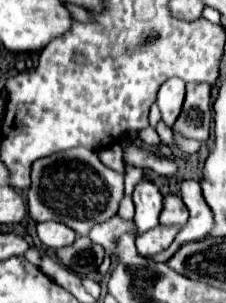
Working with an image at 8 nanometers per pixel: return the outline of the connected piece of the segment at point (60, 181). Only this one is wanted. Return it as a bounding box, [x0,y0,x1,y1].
[28,146,124,236]

